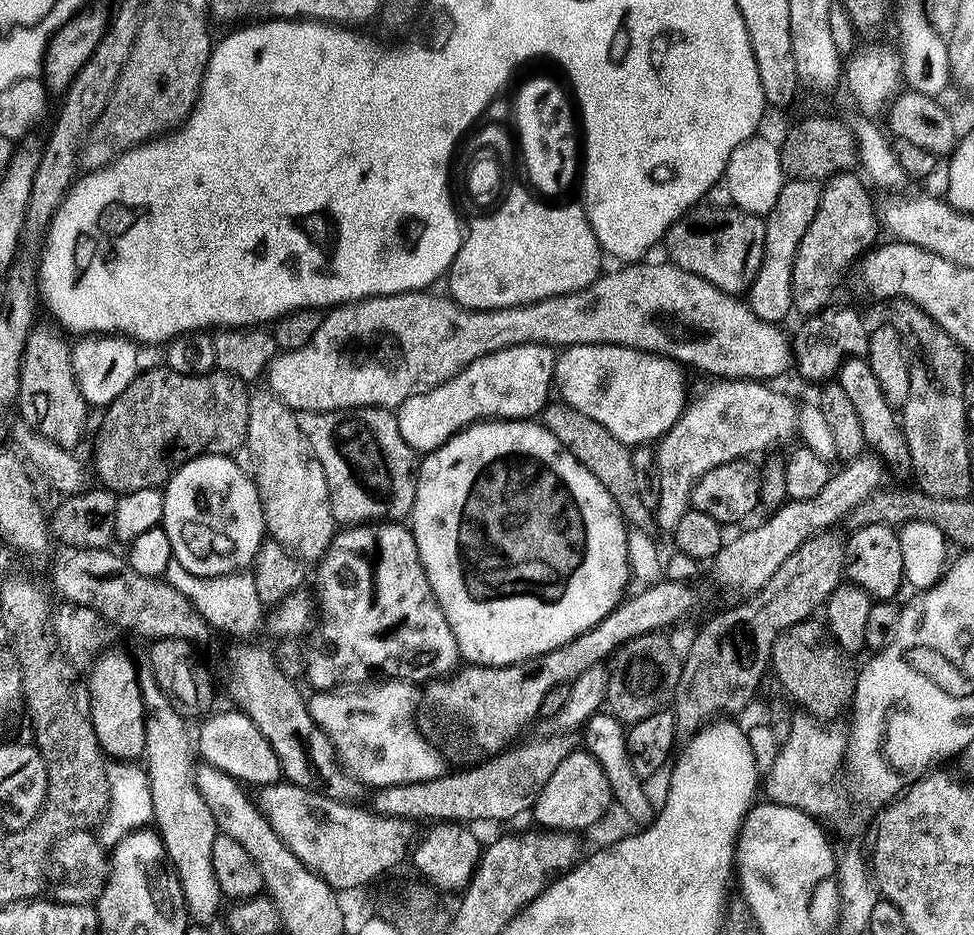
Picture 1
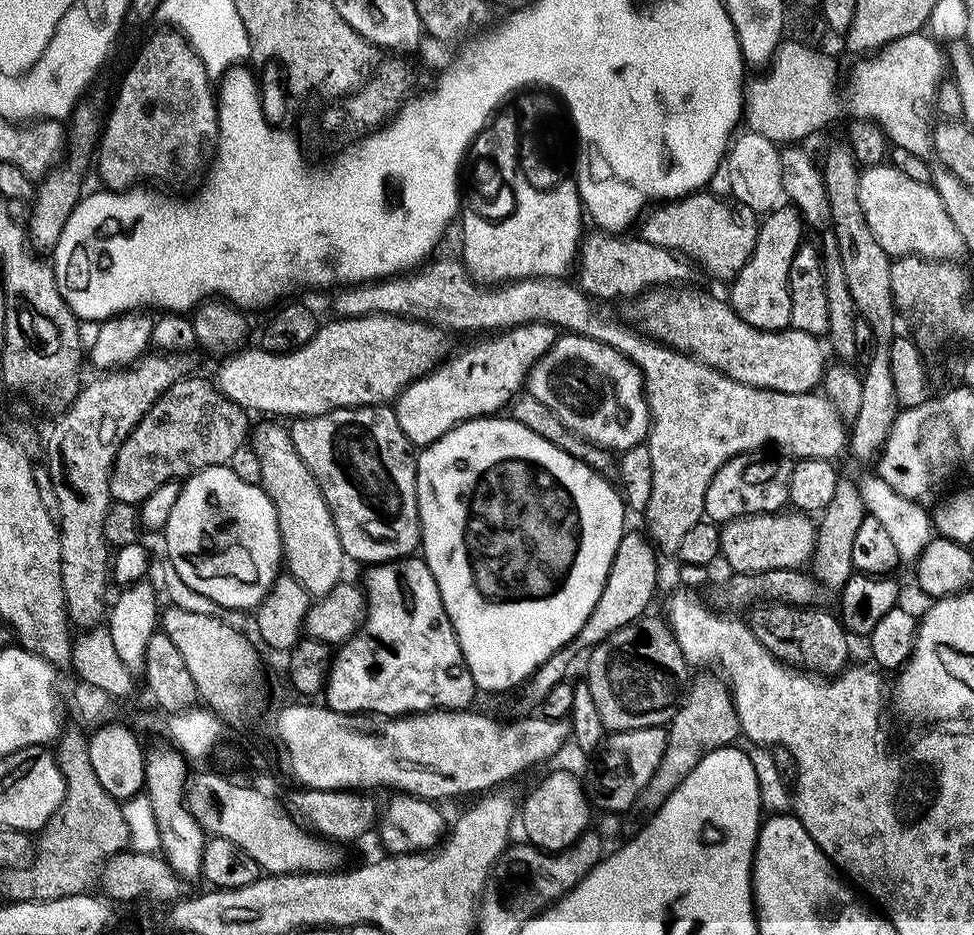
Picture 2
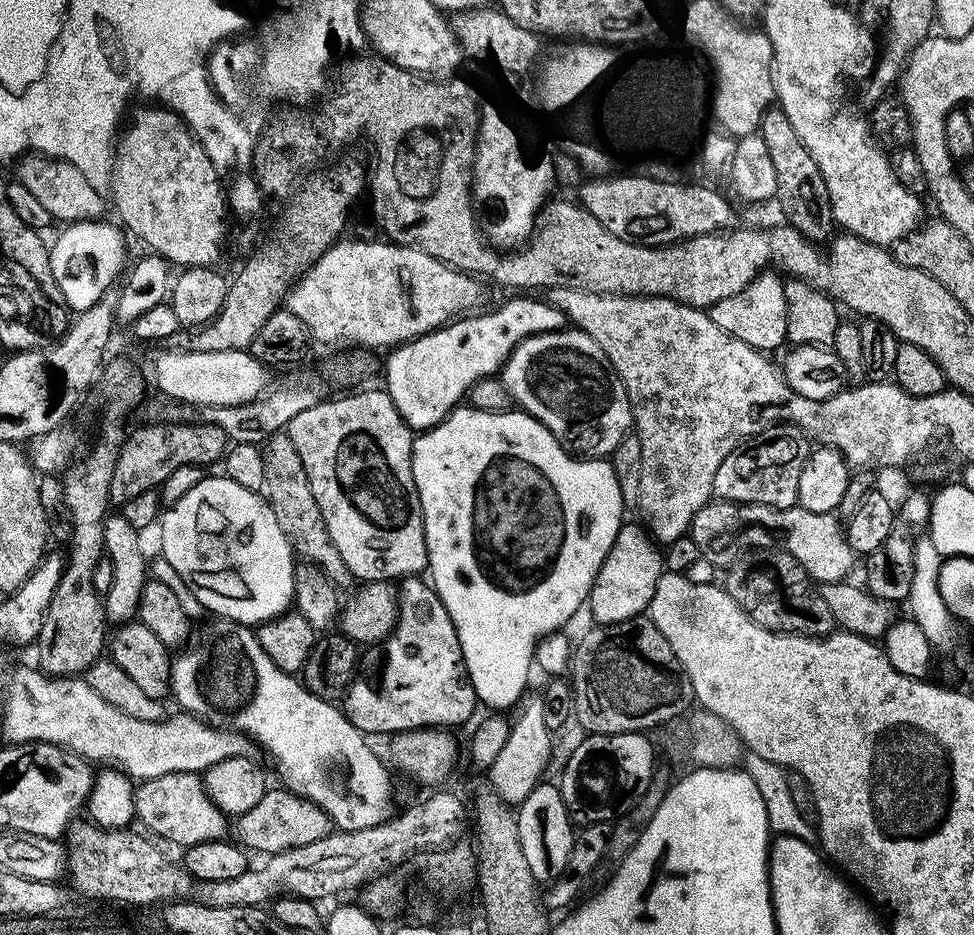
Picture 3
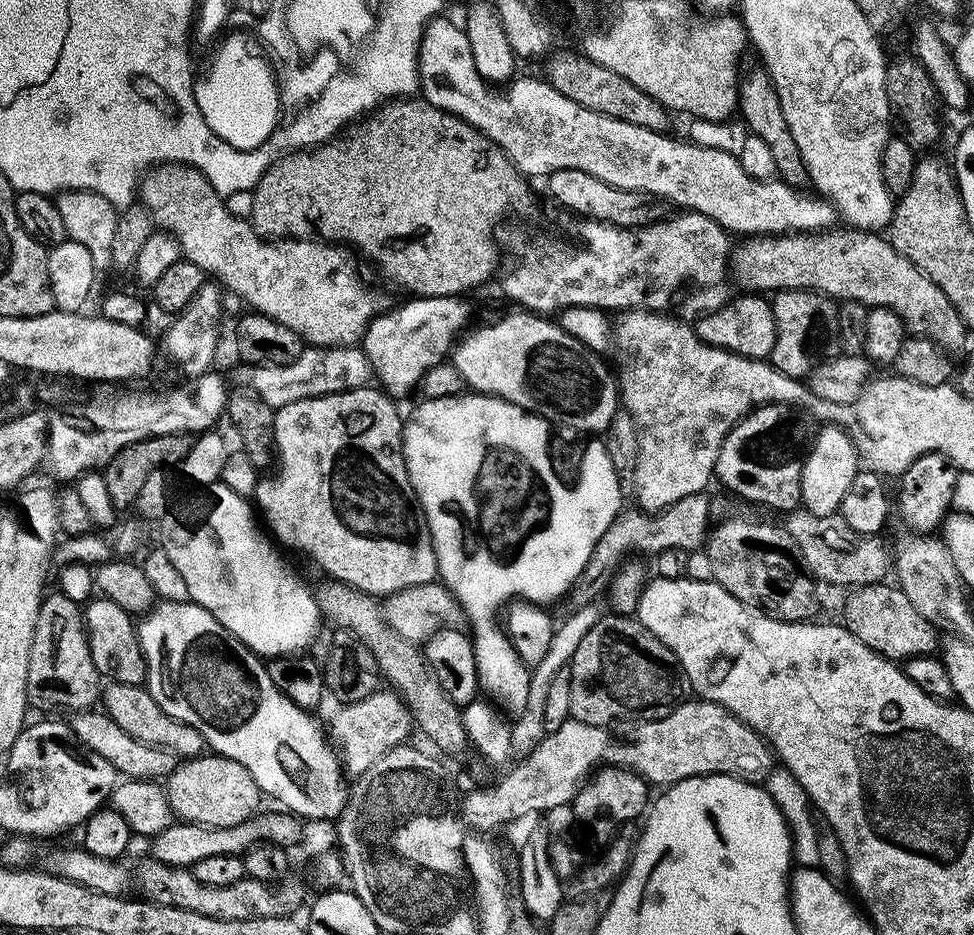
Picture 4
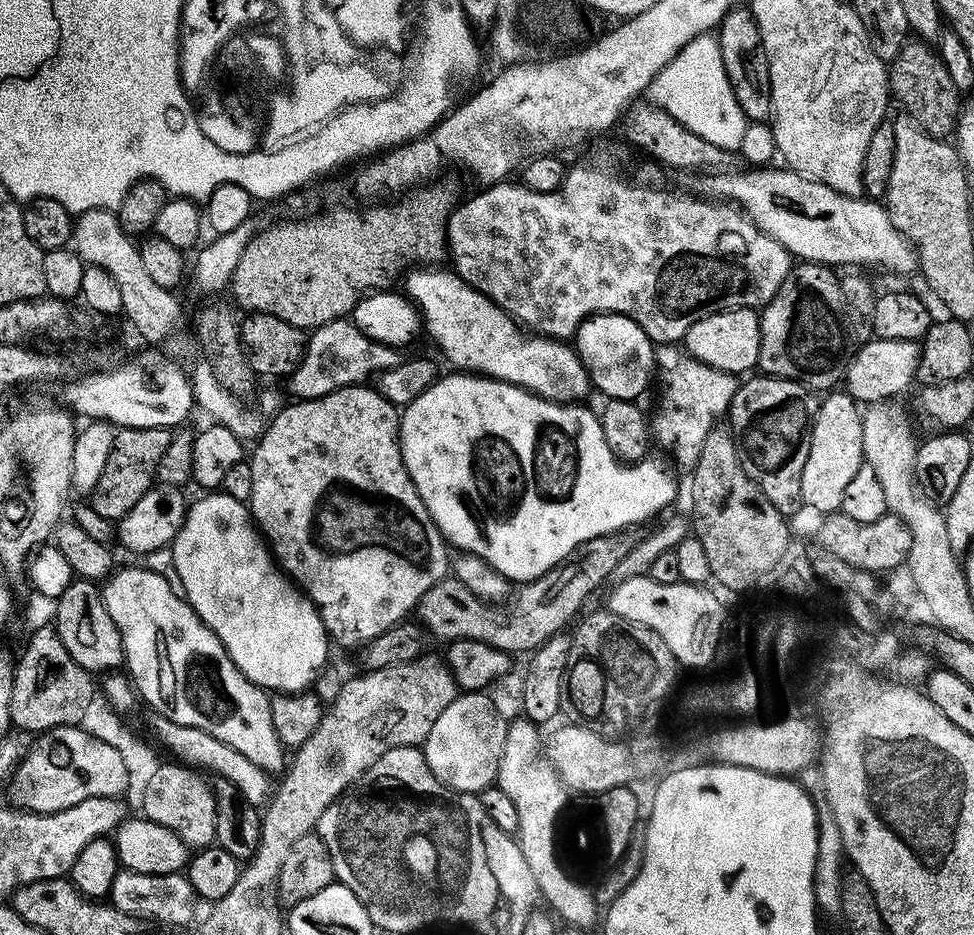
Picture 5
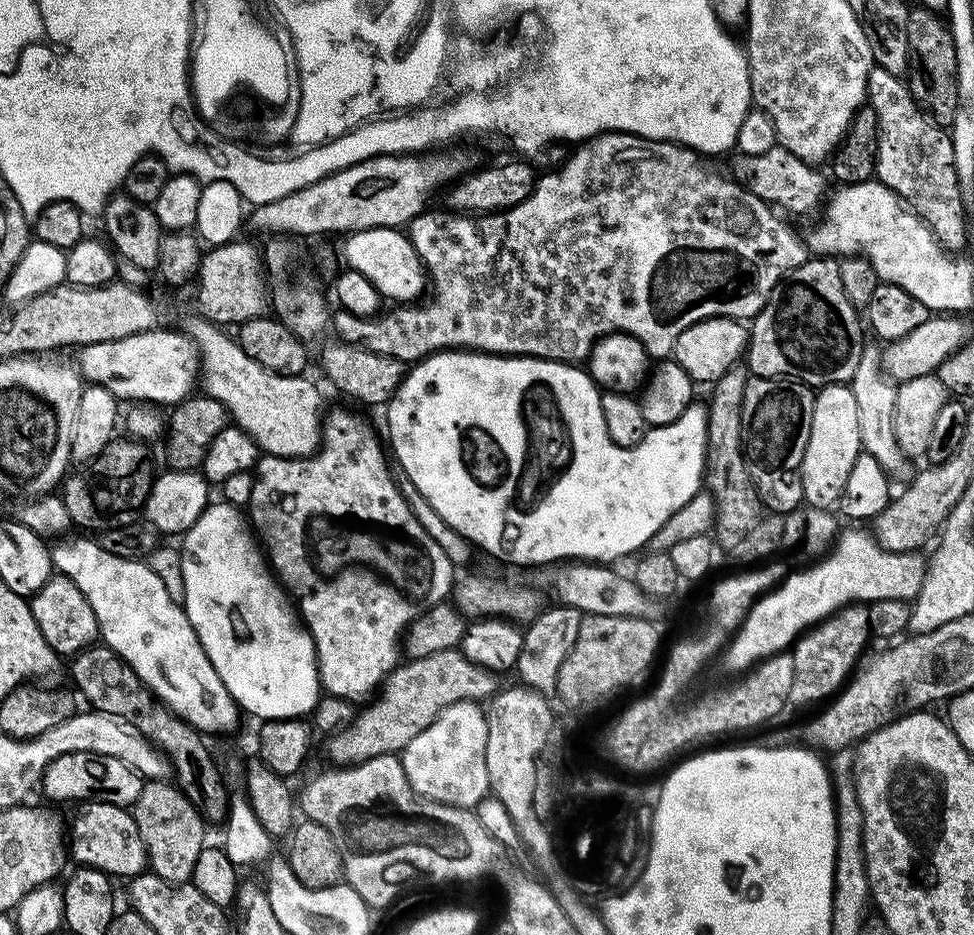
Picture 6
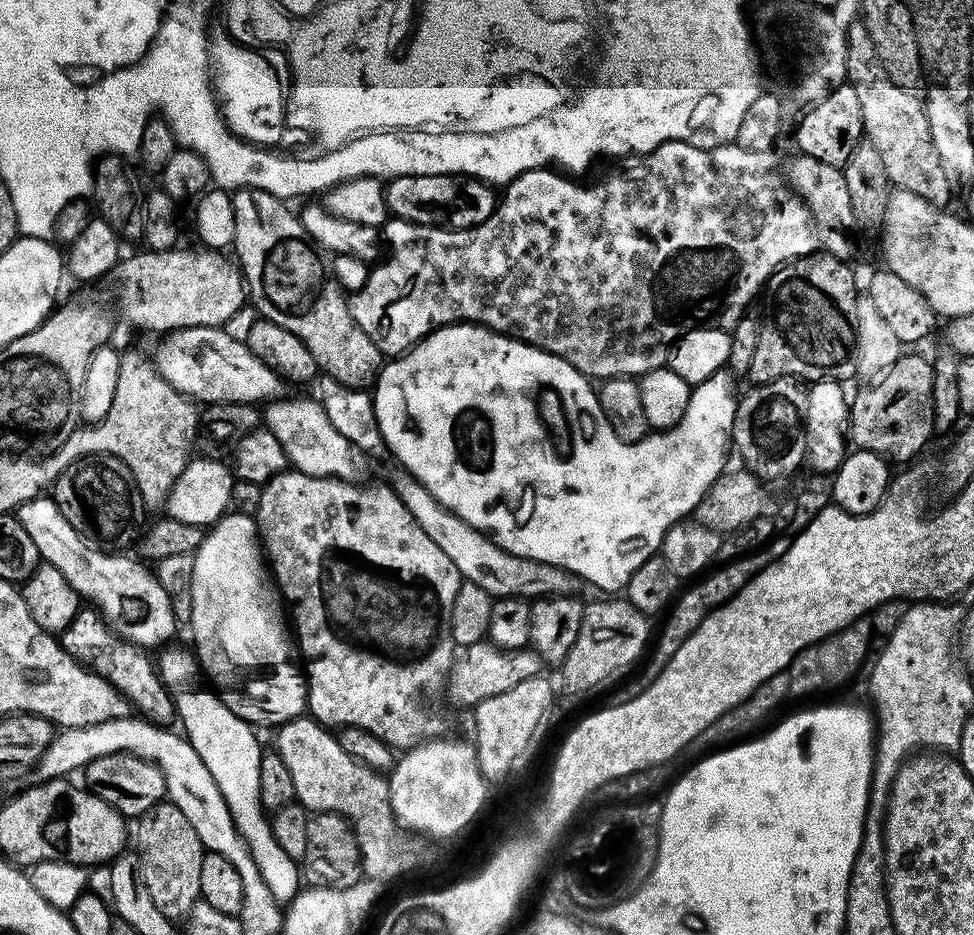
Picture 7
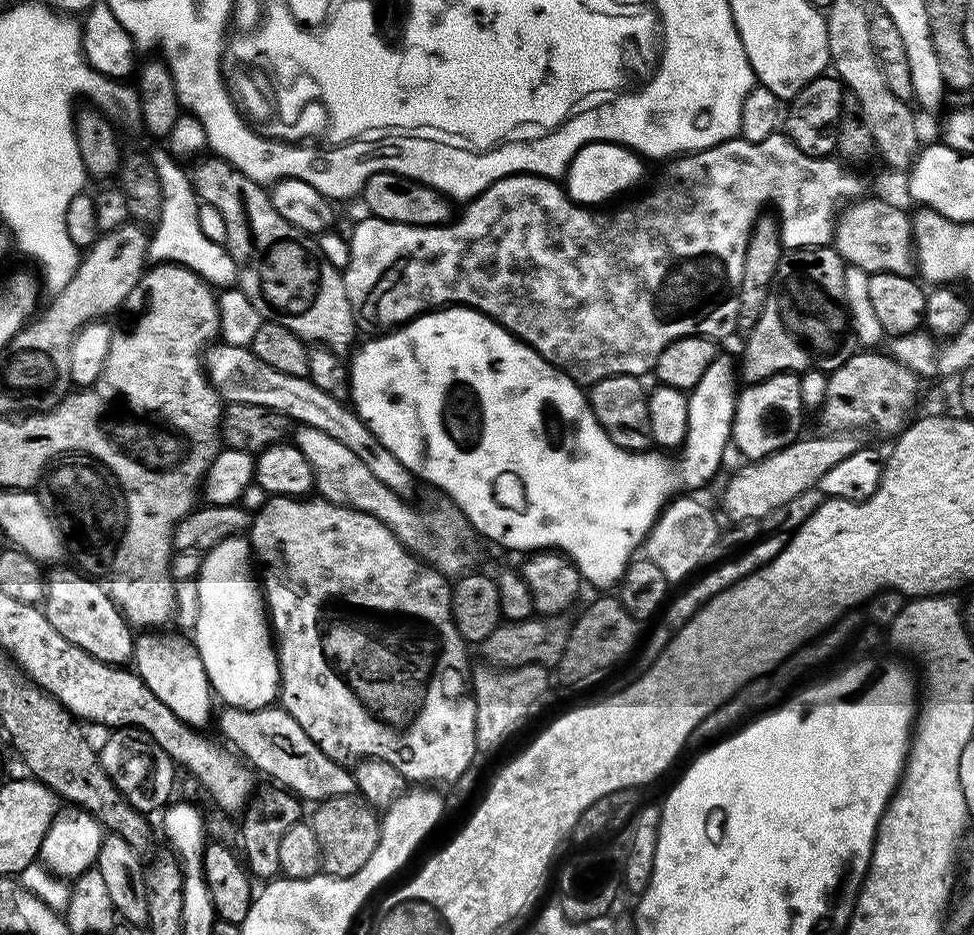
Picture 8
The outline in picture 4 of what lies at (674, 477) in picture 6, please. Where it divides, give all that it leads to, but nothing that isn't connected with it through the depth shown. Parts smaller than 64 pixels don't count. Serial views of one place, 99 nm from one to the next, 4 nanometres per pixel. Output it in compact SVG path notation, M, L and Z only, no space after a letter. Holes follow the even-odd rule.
M461 394L459 396L447 396L446 398L434 398L424 400L416 408L416 413L412 417L407 417L404 426L404 461L406 470L410 474L410 482L416 491L416 497L420 499L420 505L424 511L424 517L428 523L428 529L434 542L434 554L436 555L436 571L439 579L452 591L454 598L459 602L460 608L464 611L467 623L472 623L470 635L474 646L474 658L476 659L476 678L483 695L501 713L515 718L523 714L526 710L526 702L530 694L530 668L520 660L515 652L507 632L498 623L496 625L496 611L503 609L509 601L528 600L532 604L548 606L551 600L556 600L565 595L568 589L575 584L576 580L584 573L586 562L590 562L590 554L594 554L594 546L602 534L621 515L620 508L620 488L622 482L616 476L614 466L610 462L610 454L603 443L596 442L589 448L584 448L582 455L588 460L588 465L584 466L584 480L580 483L580 488L576 492L564 492L560 484L556 484L556 476L552 476L552 468L548 468L548 456L544 456L544 428L549 424L541 416L535 416L532 412L527 412L516 404L506 402L497 396L485 396L483 394Z

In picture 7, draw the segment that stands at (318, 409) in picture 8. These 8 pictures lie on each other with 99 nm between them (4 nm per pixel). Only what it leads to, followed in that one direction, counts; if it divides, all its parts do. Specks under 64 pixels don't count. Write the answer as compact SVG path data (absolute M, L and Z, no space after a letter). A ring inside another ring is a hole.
M222 326L177 328L165 335L163 340L152 356L156 371L170 386L174 386L174 390L201 405L256 406L259 400L271 402L277 399L284 392L283 388L286 388L285 381L262 363L246 342L228 336ZM397 471L397 476L390 480L390 487L397 498L410 510L410 514L430 534L434 546L458 566L461 577L474 586L482 586L493 598L497 596L522 596L539 598L542 596L567 596L578 584L577 577L557 564L543 564L540 560L531 560L510 554L496 545L489 536L479 532L472 524L467 524L458 514L454 514L446 506L442 506L422 486L420 481L413 478L409 472Z

